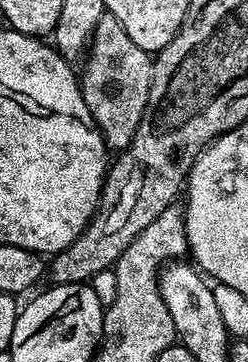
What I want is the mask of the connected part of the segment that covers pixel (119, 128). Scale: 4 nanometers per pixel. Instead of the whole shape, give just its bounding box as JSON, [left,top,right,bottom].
[81,16,152,152]

